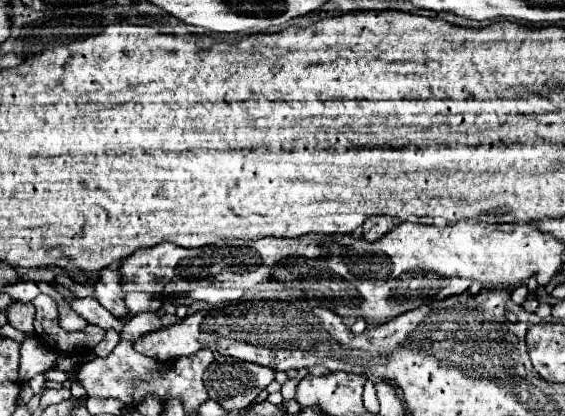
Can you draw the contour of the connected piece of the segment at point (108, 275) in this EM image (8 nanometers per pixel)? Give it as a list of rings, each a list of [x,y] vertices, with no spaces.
[[[121,263],[103,269],[101,271],[103,279],[93,285],[93,291],[95,291],[95,299],[109,313],[113,313],[117,319],[123,319],[123,317],[133,317],[133,315],[125,305],[125,293],[121,291],[121,271],[119,271],[119,267],[121,267]]]

